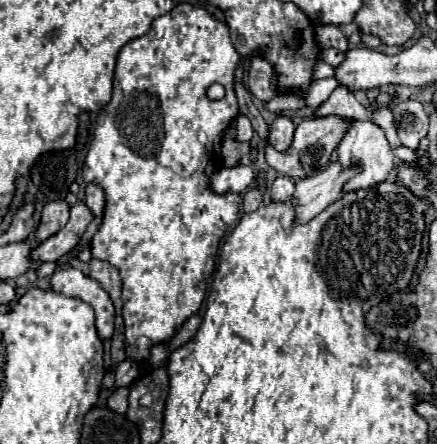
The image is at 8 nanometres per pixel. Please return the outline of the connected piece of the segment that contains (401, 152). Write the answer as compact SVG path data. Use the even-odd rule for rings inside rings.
M400 145L400 147L394 147L392 151L394 151L394 157L400 159L400 161L406 161L406 163L416 163L418 161L416 153L412 149L408 149L408 147L402 147Z

